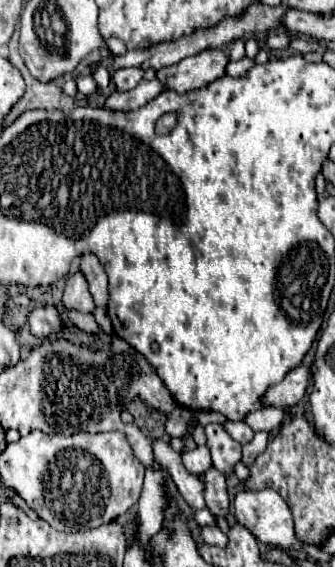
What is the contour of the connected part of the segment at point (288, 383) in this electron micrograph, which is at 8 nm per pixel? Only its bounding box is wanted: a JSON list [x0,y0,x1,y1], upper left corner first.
[263,365,315,407]

